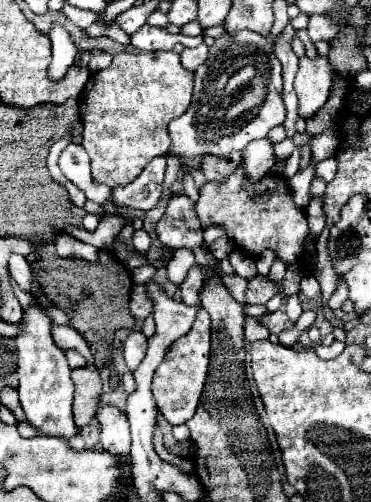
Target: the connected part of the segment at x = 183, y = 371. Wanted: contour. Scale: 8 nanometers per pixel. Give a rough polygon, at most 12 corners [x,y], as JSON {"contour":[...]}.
{"contour":[[211,320],[167,350],[153,376],[167,422],[195,414],[207,378]]}

